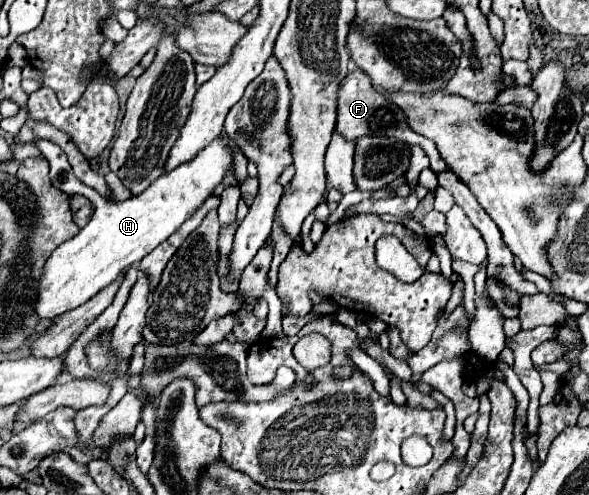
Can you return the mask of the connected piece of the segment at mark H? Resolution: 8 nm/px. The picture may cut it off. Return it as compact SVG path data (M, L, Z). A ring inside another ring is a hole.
M217 137L189 163L183 163L181 167L161 175L143 193L133 195L123 203L109 203L95 189L83 185L73 175L65 153L55 143L47 139L35 139L35 145L51 165L49 177L53 179L53 185L63 193L75 191L87 197L95 207L91 221L73 239L61 243L45 263L37 297L37 313L41 319L57 317L87 303L95 293L113 283L129 265L139 263L159 243L173 235L173 231L177 231L201 207L201 203L213 195L223 177L229 171L235 171L233 149L225 143L225 137Z

